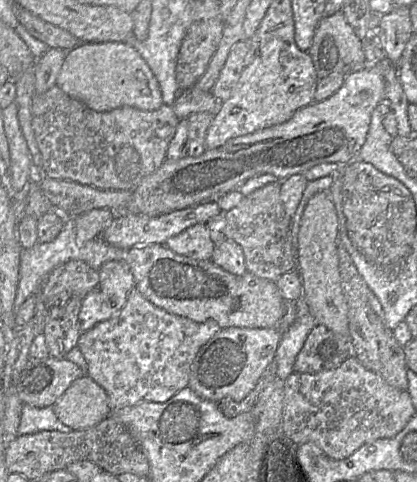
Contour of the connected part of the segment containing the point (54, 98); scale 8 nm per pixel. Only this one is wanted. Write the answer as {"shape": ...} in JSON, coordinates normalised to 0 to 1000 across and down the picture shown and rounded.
{"shape":[[[134,176],[106,193],[82,195],[74,210],[74,257],[98,320],[106,363],[252,394],[319,398],[345,367],[372,357],[398,330],[400,309],[429,253],[415,222],[400,218],[372,230],[295,220],[259,232],[230,232],[192,207],[156,195]]]}

